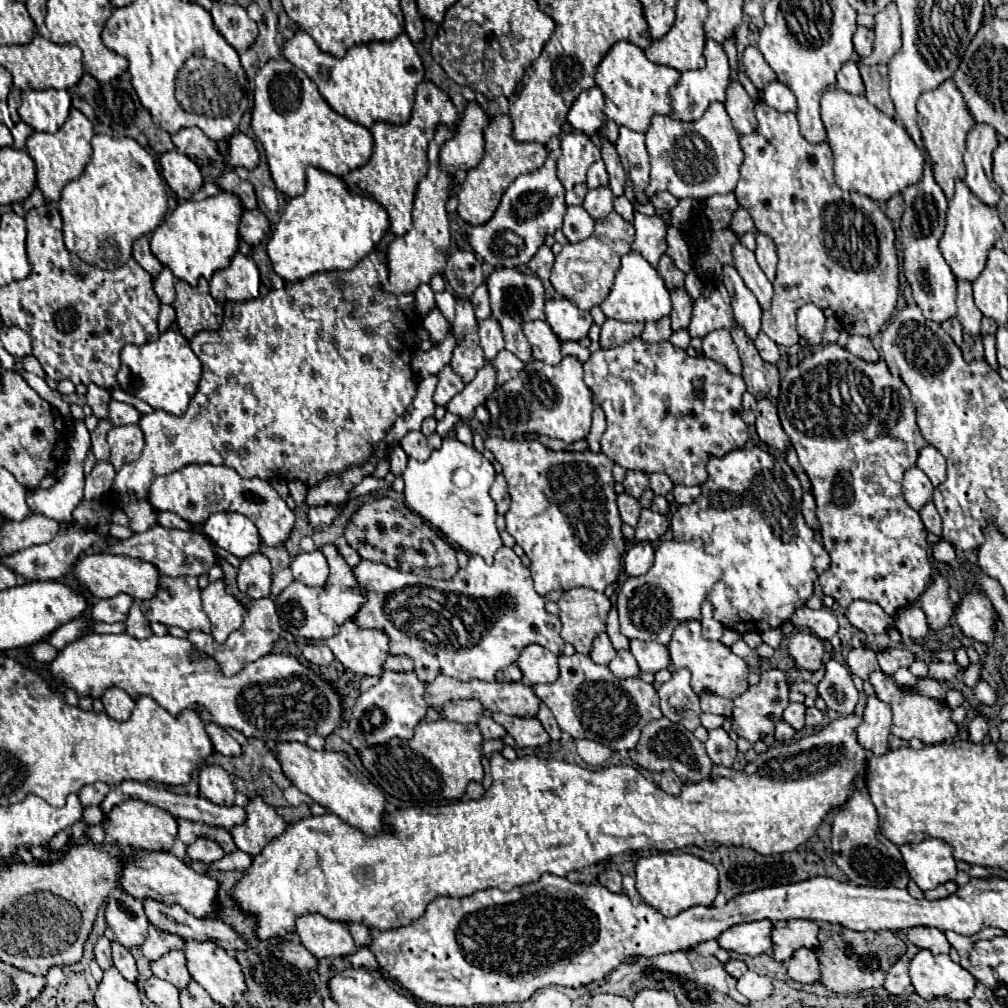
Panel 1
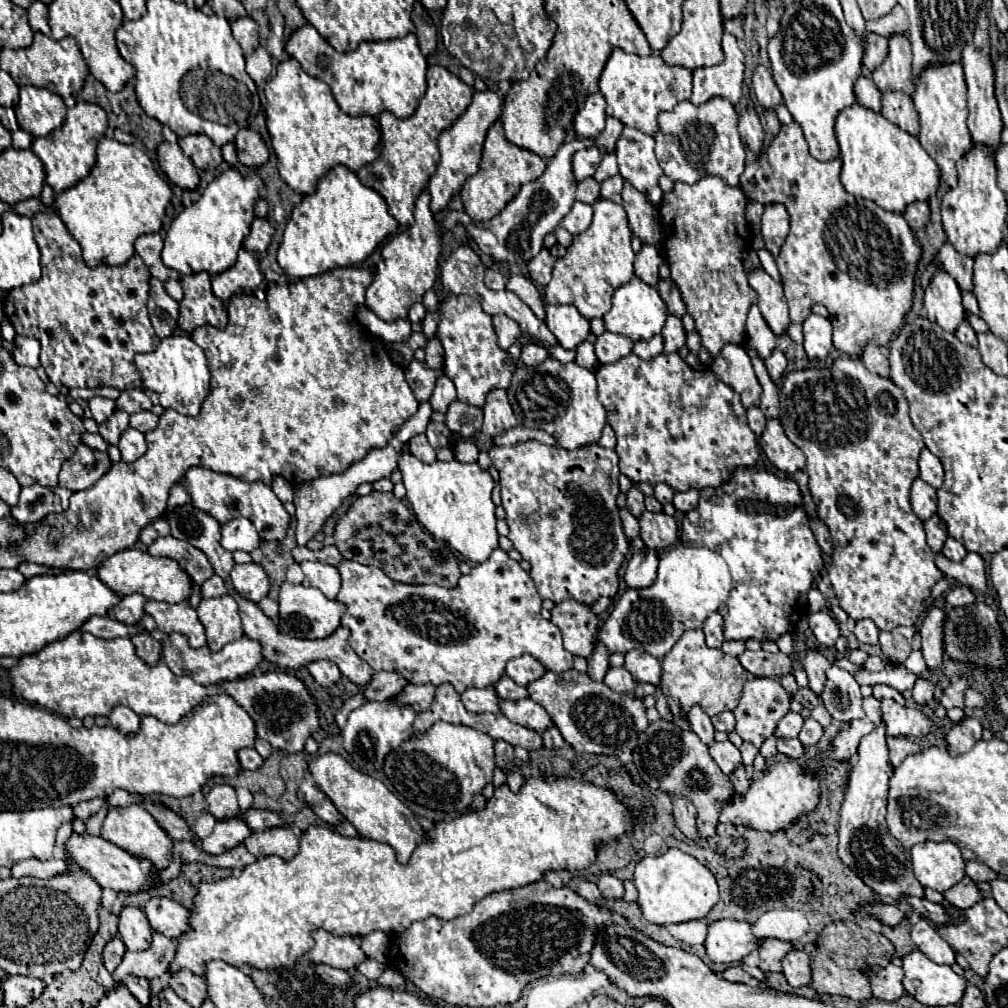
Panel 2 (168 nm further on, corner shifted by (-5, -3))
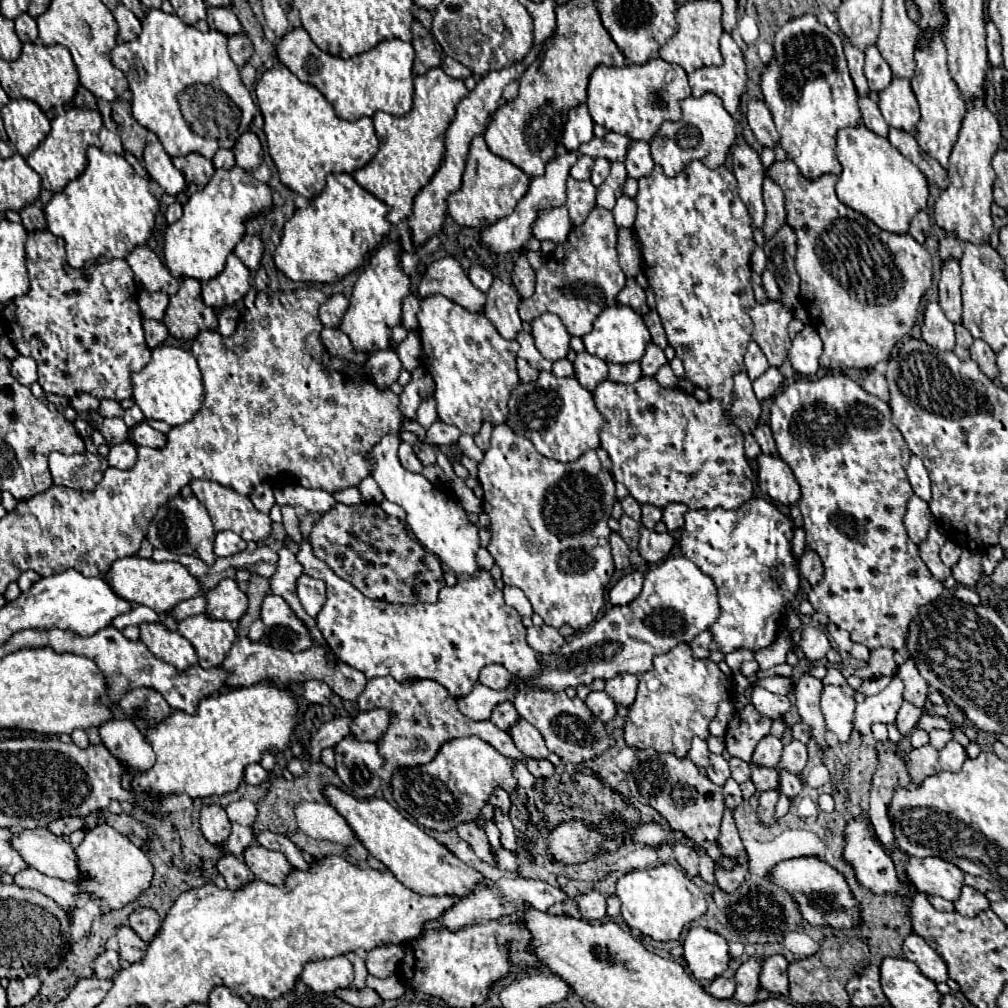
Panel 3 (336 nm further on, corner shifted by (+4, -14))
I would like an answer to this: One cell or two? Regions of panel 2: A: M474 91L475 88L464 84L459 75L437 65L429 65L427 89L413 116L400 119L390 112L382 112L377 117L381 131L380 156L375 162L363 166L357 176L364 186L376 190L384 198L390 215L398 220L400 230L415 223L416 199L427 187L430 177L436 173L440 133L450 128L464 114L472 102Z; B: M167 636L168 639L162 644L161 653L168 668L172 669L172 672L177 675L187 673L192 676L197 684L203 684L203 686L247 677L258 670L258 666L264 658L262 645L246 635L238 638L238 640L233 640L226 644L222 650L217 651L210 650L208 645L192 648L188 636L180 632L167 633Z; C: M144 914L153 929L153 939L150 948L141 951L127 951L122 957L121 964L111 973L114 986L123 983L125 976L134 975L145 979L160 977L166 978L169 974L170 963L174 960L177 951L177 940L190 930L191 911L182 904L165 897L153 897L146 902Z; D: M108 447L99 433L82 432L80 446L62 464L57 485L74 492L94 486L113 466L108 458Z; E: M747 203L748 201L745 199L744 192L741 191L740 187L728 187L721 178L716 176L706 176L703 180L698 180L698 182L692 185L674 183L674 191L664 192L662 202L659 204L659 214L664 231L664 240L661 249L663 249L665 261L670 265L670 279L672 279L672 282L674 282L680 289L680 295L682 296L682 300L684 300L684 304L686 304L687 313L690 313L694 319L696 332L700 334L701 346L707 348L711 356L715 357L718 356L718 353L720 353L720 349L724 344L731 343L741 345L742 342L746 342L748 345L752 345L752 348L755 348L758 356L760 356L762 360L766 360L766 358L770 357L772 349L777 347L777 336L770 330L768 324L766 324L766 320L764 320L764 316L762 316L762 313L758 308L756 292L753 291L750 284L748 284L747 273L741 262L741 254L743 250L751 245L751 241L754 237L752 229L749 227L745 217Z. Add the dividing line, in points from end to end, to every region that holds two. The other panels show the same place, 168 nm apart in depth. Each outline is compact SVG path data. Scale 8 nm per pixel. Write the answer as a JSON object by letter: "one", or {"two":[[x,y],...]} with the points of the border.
{"A":"one","B":"one","C":{"two":[[153,931],[159,931],[167,937],[176,940]]},"D":{"two":[[81,444],[83,443],[99,451],[106,452]]},"E":{"two":[[756,303],[754,302],[747,309],[744,321],[744,338],[746,341]]}}

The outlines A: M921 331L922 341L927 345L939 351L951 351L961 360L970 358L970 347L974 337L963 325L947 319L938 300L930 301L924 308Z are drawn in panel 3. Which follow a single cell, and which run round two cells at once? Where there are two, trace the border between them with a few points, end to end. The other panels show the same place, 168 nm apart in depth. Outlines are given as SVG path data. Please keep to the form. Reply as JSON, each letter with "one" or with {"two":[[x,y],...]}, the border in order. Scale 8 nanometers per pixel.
{"A":{"two":[[954,323],[955,343],[952,352]]}}

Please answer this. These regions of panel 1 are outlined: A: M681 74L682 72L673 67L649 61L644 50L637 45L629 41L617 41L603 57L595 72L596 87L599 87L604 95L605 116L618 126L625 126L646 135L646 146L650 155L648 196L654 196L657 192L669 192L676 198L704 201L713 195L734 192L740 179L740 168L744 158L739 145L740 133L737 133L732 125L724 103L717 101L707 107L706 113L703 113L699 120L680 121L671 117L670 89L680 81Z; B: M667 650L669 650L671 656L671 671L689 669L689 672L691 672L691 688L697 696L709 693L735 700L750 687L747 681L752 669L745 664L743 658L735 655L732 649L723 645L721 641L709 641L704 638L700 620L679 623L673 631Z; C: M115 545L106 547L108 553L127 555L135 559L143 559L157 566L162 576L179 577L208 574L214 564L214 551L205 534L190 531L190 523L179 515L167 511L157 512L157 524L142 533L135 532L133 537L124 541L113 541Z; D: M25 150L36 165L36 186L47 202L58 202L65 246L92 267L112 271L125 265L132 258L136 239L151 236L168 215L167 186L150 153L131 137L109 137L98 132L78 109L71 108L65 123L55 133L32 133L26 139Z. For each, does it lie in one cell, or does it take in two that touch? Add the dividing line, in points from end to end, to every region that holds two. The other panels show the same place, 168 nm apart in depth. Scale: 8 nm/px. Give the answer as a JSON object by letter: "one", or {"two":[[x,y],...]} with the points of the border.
{"A":{"two":[[669,114],[657,113],[650,120],[645,133]]},"B":"one","C":{"two":[[155,524],[160,524],[167,528],[189,530]]},"D":{"two":[[97,131],[90,139],[91,153],[82,173],[71,180],[60,191],[58,201]]}}

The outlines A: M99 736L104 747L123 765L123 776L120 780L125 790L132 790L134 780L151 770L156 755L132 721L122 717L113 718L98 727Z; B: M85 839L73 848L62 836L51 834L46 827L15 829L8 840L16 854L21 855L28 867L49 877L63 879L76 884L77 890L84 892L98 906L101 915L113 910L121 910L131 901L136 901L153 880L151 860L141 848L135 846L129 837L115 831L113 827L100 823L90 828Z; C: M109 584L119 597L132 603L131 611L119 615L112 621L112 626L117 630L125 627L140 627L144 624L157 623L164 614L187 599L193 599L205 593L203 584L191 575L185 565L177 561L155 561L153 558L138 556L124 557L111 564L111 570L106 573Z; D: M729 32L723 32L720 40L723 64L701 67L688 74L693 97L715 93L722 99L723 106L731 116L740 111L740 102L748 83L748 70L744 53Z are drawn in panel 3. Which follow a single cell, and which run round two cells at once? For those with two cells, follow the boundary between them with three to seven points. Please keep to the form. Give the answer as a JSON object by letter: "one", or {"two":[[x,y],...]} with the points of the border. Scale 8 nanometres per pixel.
{"A":"one","B":{"two":[[74,848],[73,852],[79,873],[79,879],[76,883]]},"C":{"two":[[132,604],[138,603],[148,606],[161,616]]},"D":"one"}

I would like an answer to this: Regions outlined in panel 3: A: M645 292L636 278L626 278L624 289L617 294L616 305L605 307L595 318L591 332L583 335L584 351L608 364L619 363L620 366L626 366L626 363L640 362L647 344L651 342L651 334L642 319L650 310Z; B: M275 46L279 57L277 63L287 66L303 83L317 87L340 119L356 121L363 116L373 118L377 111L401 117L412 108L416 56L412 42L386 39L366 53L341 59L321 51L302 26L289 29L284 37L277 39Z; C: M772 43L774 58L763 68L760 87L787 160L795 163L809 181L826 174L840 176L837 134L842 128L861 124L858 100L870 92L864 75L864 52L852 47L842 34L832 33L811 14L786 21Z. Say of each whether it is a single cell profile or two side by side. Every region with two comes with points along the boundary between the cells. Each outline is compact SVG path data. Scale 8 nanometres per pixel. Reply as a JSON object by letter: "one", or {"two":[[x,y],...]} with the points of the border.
{"A":{"two":[[616,304],[630,306],[642,317]]},"B":"one","C":{"two":[[840,34],[839,37],[843,46],[848,73],[856,92],[860,96]]}}

